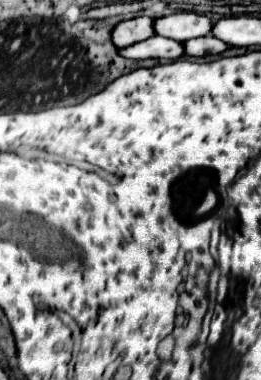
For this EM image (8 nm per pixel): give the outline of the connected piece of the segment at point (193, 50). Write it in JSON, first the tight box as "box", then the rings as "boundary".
{"box":[185,36,227,56],"boundary":[[[201,36],[201,38],[195,38],[195,40],[187,40],[185,42],[185,54],[189,56],[205,56],[205,54],[221,54],[225,52],[227,46],[225,42],[217,40],[215,36]]]}

